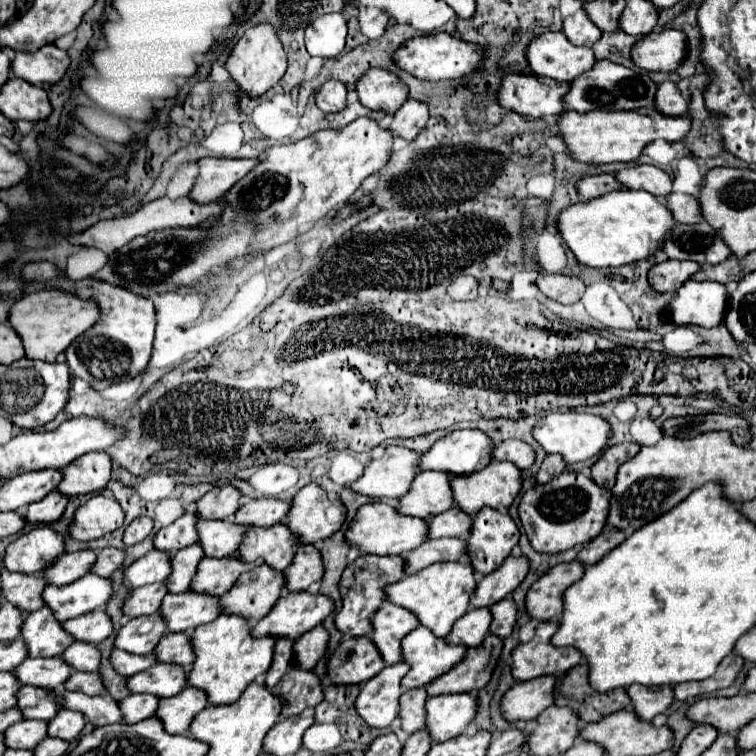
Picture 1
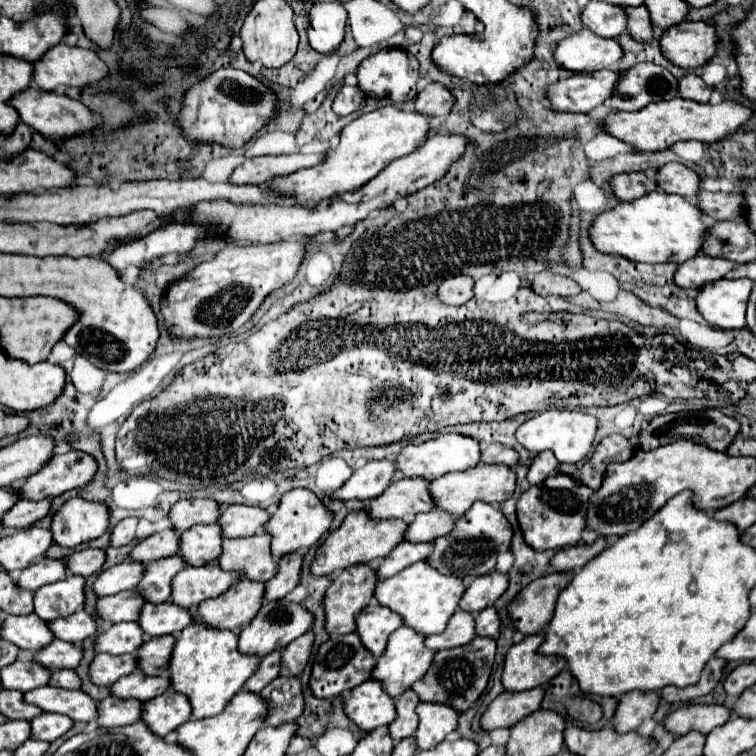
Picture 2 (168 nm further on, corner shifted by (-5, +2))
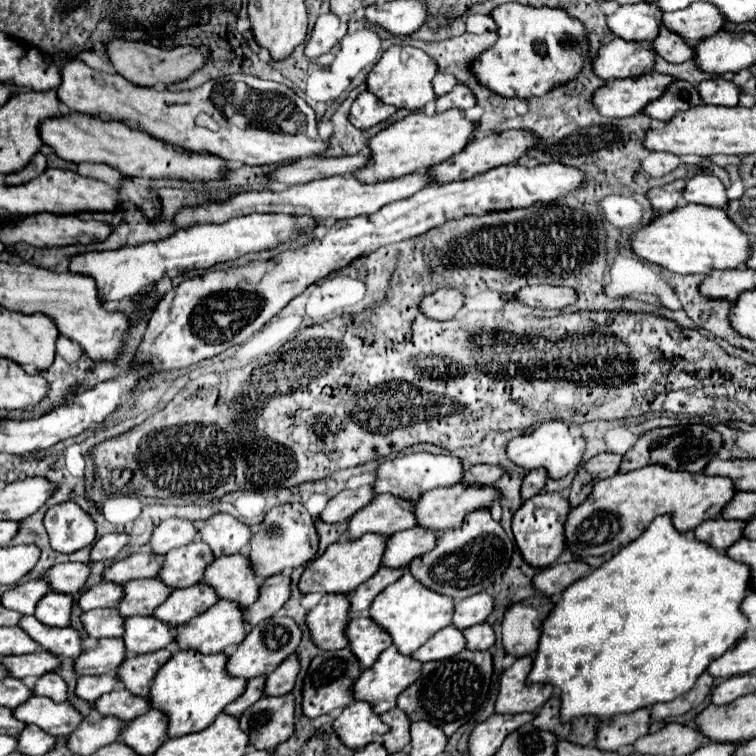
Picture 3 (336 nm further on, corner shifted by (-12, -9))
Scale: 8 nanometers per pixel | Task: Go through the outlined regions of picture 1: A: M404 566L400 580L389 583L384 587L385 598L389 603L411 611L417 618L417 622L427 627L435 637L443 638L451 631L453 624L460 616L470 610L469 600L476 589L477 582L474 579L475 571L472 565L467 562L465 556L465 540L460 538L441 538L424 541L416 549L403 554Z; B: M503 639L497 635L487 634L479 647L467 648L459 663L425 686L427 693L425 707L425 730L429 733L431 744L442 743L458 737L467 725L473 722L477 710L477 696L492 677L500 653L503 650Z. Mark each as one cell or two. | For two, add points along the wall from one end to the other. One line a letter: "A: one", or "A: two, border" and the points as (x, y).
A: two, border (465, 561), (461, 559), (433, 562), (420, 570), (404, 575)
B: two, border (475, 695), (469, 692), (460, 692), (427, 696)

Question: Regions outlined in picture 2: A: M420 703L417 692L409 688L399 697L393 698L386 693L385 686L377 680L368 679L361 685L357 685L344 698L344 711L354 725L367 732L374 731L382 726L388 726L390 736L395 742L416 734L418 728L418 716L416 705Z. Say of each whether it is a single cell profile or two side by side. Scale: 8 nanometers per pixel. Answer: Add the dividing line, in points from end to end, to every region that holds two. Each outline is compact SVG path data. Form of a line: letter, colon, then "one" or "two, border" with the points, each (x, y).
A: two, border (394, 698), (393, 706), (396, 709), (396, 714), (389, 725)

